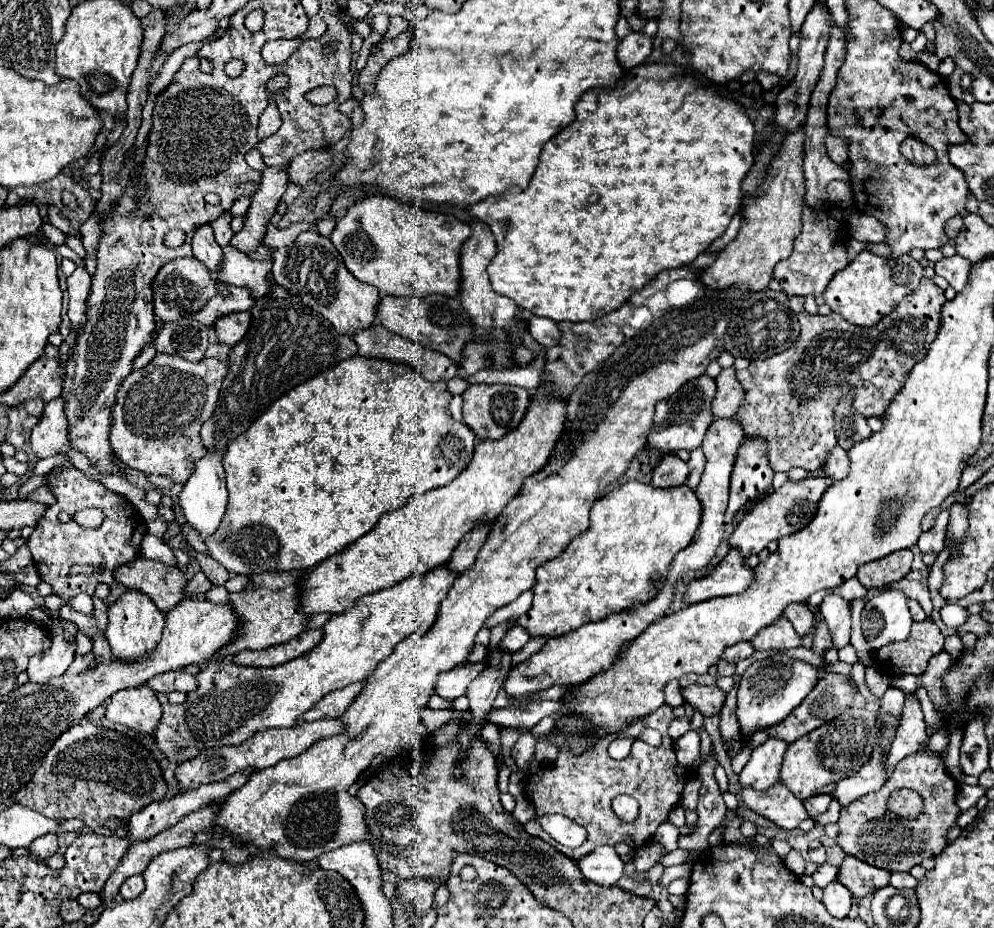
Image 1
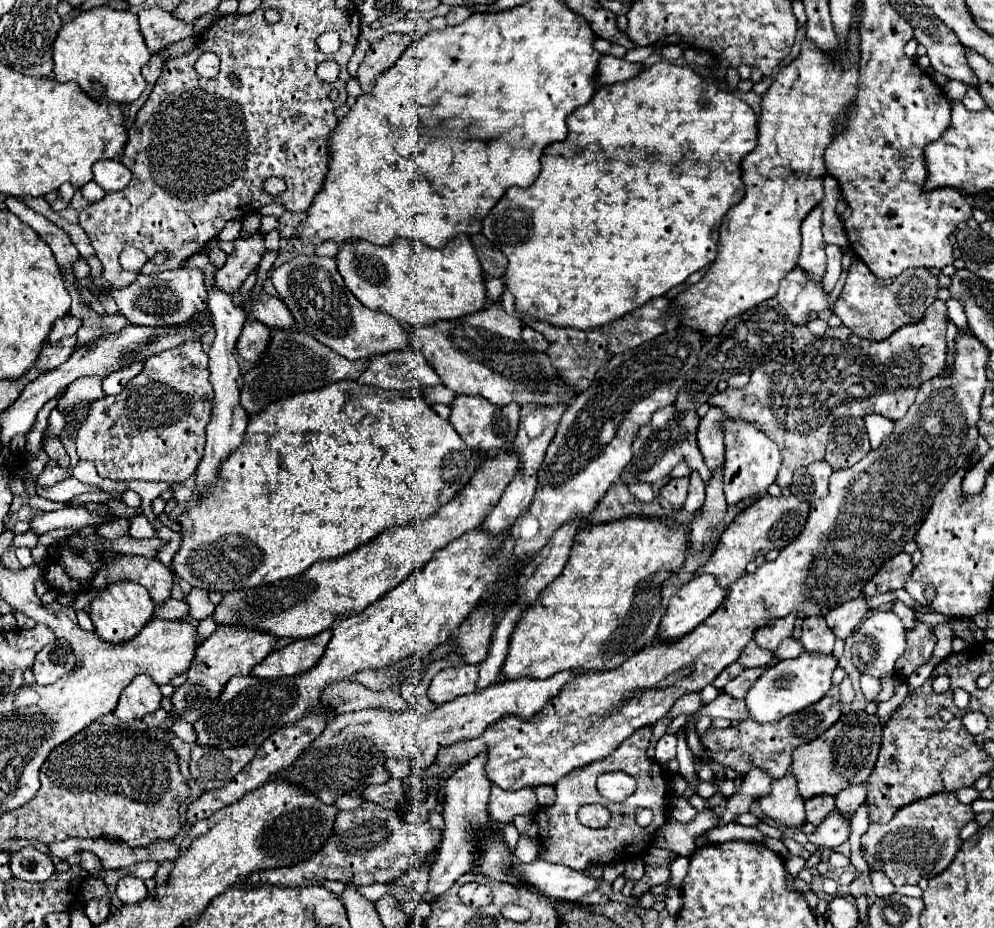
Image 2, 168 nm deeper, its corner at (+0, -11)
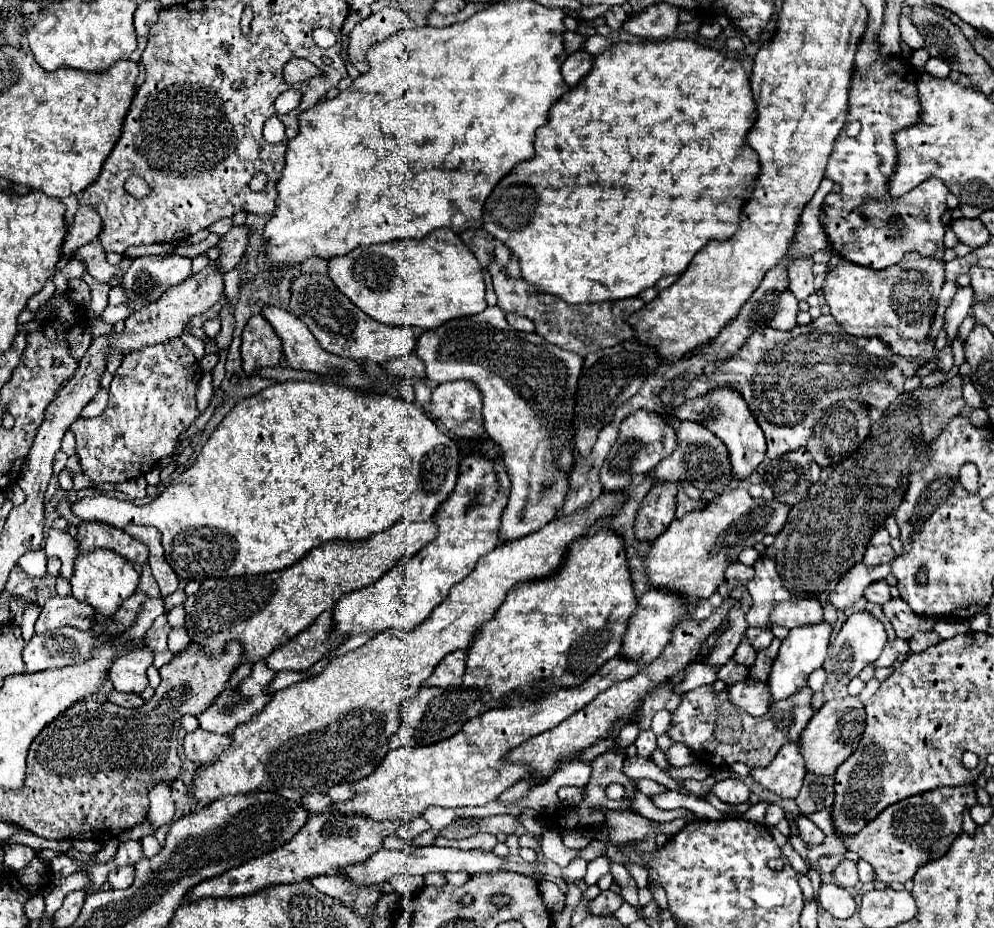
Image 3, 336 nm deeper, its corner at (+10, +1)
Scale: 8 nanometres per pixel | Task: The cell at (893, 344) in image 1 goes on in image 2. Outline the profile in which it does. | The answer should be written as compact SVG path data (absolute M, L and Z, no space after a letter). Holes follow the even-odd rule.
M938 299L936 303L932 303L932 307L928 307L924 319L920 319L918 323L904 325L900 327L900 331L894 331L892 337L876 343L852 335L848 327L830 327L824 335L812 335L808 327L796 327L792 345L788 345L776 361L764 363L764 367L752 371L746 387L742 389L728 387L712 395L710 403L720 405L730 419L742 419L756 425L756 429L760 429L772 441L776 441L782 453L782 467L778 471L776 483L780 487L788 487L792 483L792 473L798 467L824 459L828 445L826 431L828 425L838 417L844 415L862 417L866 413L880 413L892 421L904 417L904 413L914 403L918 387L926 379L940 375L940 371L946 365L946 349L948 349L946 321L948 321L946 305L944 301Z

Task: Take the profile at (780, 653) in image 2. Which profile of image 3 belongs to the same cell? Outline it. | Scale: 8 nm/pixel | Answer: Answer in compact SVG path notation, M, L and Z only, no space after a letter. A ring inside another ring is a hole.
M774 639L770 647L758 651L758 657L754 661L754 665L750 667L750 677L752 679L758 679L758 681L766 681L768 679L768 673L770 673L770 667L778 655L778 647L780 647L780 641Z

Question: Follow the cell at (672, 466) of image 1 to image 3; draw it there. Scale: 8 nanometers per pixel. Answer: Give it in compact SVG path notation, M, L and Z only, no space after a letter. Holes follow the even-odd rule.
M660 483L648 491L640 503L640 511L636 513L634 523L638 541L654 541L668 529L668 525L674 521L676 493L678 487L674 483Z

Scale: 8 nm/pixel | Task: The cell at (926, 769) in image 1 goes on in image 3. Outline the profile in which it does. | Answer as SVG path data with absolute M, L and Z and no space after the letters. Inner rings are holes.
M972 785L938 787L920 795L912 795L884 809L858 835L846 841L846 849L868 861L874 867L878 881L906 883L922 865L946 855L954 839L962 833L964 809L974 805L976 789Z

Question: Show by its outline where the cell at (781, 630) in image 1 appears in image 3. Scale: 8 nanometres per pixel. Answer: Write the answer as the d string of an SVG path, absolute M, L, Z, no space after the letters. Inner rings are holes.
M772 557L756 559L754 579L750 579L748 591L752 595L752 607L746 617L750 627L770 627L770 613L774 605L790 599L790 591L784 587Z

